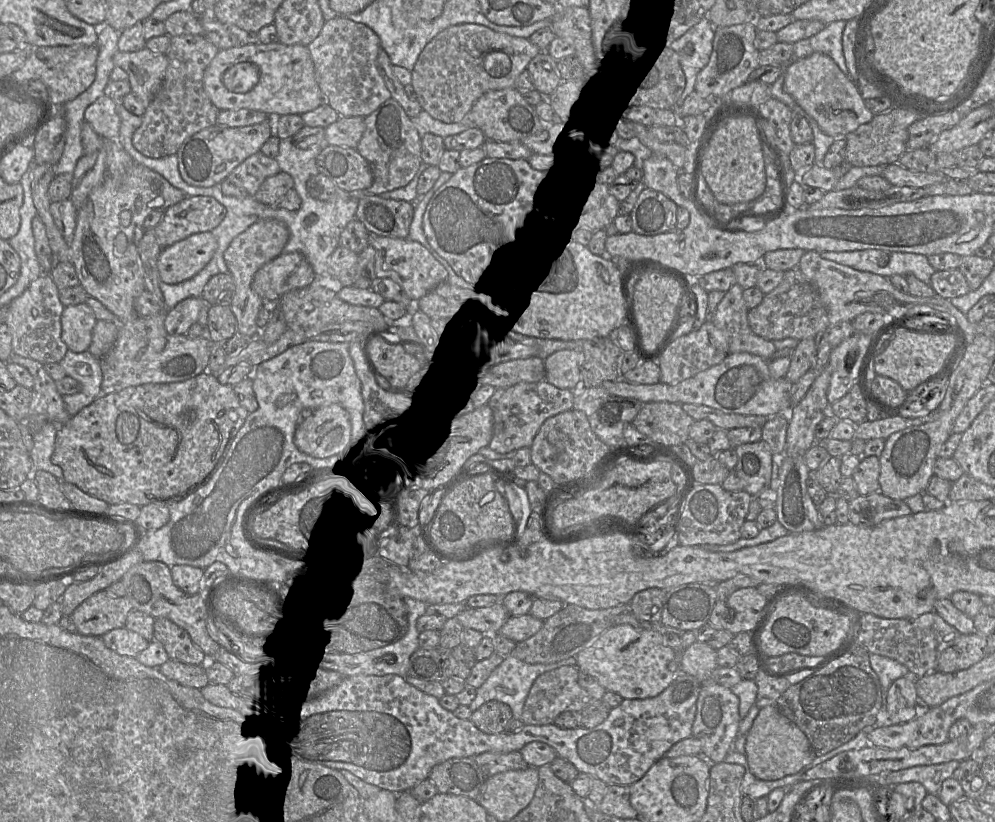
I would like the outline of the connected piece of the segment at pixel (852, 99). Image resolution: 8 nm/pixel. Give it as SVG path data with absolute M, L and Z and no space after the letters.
M820 52L793 63L786 71L783 89L817 122L825 134L834 139L845 138L875 117L866 107L856 83L841 71L830 56Z

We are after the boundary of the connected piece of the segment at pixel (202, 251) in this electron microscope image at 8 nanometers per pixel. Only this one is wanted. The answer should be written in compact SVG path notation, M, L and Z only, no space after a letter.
M211 231L195 233L163 248L157 262L160 281L178 284L194 277L211 260L217 240Z

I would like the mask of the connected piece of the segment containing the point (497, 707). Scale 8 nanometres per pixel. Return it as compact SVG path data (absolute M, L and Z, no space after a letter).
M491 700L472 712L469 720L482 732L499 734L506 731L513 719L510 707L500 701Z

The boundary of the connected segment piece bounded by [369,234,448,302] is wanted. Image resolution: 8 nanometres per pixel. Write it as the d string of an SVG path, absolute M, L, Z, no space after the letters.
M370 234L369 245L372 245L377 251L375 260L377 278L393 279L402 286L412 301L418 302L437 285L448 279L448 269L419 242Z

